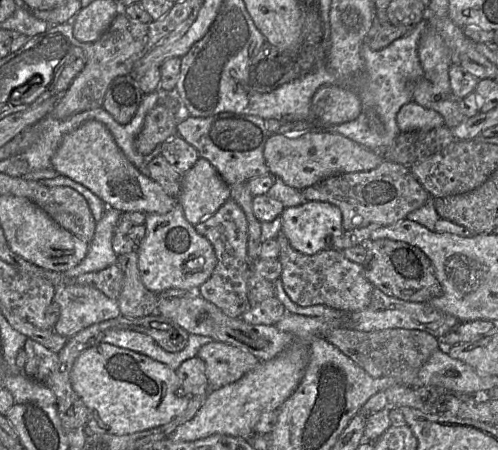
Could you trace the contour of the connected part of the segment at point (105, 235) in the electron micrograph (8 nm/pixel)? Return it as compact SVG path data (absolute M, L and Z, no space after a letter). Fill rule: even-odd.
M107 207L102 218L96 223L95 233L89 242L86 256L78 265L62 272L63 276L75 277L117 264L118 258L112 248L112 238L115 223L121 213L117 209Z

